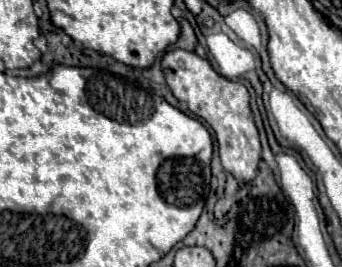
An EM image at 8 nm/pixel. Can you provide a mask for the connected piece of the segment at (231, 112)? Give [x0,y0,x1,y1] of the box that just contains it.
[160,49,262,181]

